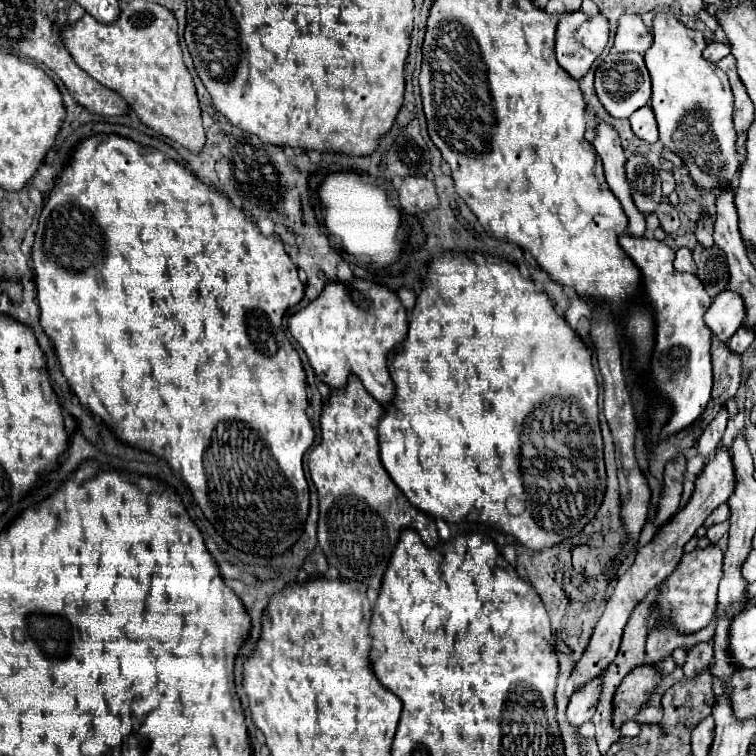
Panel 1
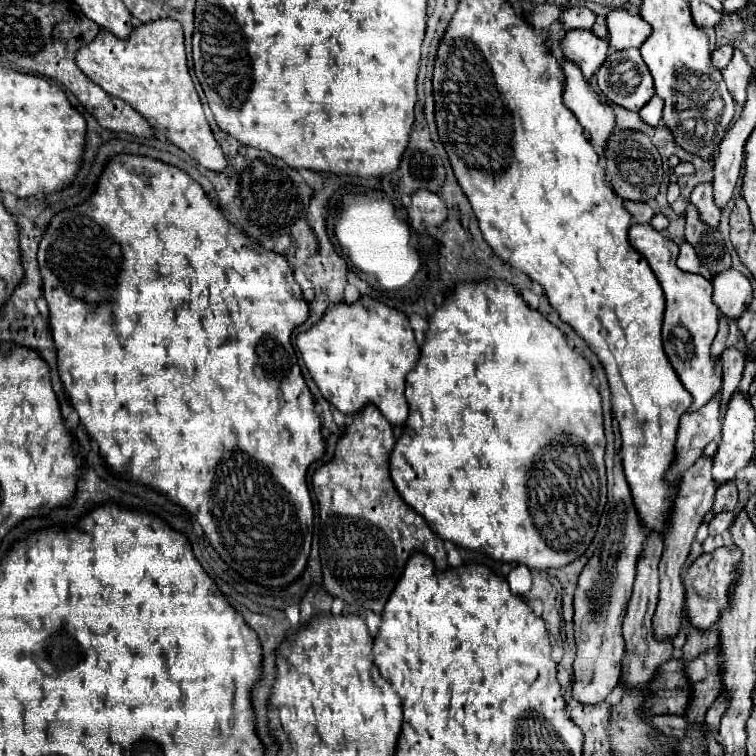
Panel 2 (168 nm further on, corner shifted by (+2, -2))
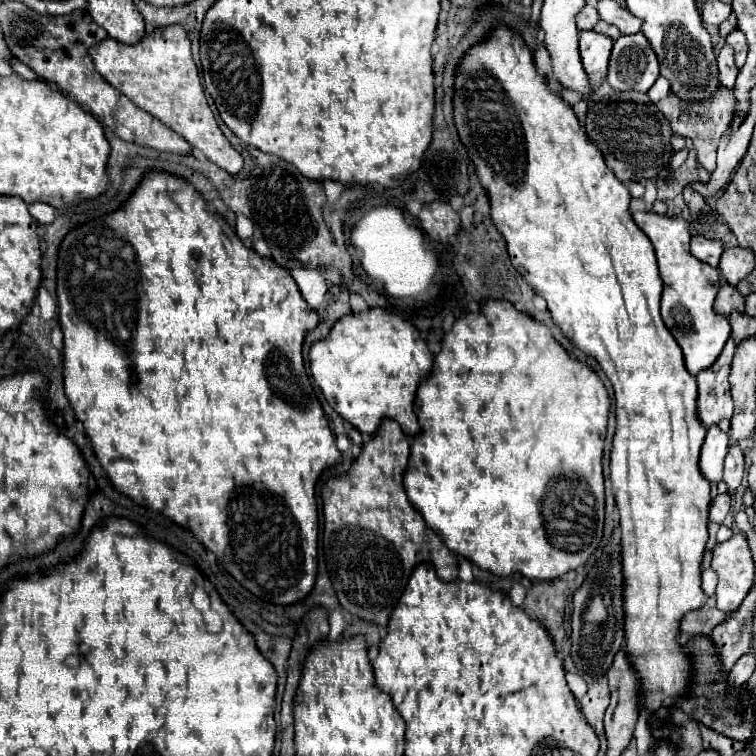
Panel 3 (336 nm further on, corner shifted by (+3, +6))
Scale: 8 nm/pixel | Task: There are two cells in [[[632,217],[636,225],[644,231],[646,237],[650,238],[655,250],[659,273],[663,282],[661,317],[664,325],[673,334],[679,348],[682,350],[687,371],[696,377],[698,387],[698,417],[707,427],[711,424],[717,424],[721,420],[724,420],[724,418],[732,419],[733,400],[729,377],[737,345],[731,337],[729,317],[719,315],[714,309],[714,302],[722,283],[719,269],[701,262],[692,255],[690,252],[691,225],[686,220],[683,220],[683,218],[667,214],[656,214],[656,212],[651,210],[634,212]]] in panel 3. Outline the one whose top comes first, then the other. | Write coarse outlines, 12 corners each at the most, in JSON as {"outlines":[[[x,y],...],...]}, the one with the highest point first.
{"outlines":[[[634,212],[655,250],[662,320],[696,377],[731,337],[717,267],[683,218]],[[730,337],[696,376],[698,417],[707,427],[732,419]]]}

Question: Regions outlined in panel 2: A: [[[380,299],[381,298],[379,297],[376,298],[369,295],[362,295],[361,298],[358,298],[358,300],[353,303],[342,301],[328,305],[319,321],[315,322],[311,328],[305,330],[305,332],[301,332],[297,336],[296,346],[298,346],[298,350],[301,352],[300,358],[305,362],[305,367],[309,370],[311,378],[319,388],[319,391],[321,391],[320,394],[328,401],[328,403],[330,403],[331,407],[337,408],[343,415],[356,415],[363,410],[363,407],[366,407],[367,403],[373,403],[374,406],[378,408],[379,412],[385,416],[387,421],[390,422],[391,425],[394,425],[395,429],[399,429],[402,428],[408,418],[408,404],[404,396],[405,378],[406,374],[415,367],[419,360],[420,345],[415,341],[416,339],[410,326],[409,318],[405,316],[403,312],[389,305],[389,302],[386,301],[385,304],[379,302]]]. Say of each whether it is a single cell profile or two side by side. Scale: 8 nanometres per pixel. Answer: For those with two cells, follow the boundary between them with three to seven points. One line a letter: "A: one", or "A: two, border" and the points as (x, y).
A: one

